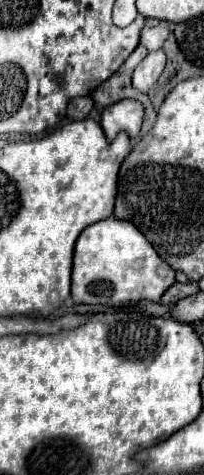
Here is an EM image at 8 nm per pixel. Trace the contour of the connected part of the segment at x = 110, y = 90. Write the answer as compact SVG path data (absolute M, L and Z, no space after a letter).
M139 44L135 50L133 50L133 54L123 62L123 66L109 78L109 80L105 80L99 88L95 88L93 90L93 100L95 100L95 104L99 104L99 106L107 106L107 104L113 104L113 100L115 98L137 98L143 106L145 106L145 120L143 120L143 128L141 128L141 138L153 128L153 124L155 124L155 110L153 110L153 106L151 106L151 100L143 94L143 92L139 92L139 90L135 90L133 86L131 86L131 74L133 74L133 70L135 70L135 66L143 60L147 56L147 48L143 46L143 44Z

